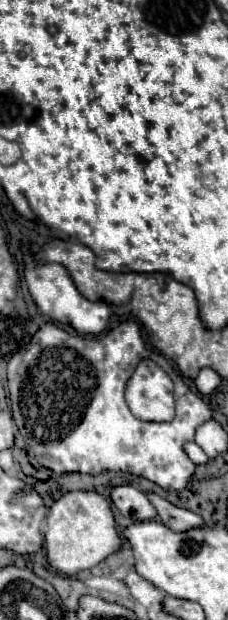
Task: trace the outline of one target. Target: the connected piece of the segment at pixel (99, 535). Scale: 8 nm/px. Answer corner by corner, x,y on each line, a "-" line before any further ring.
69,491
59,501
55,501
47,513
43,537
43,551
49,565
65,577
77,575
79,571
101,563
111,553
115,553
123,541
117,533
109,503
95,491

